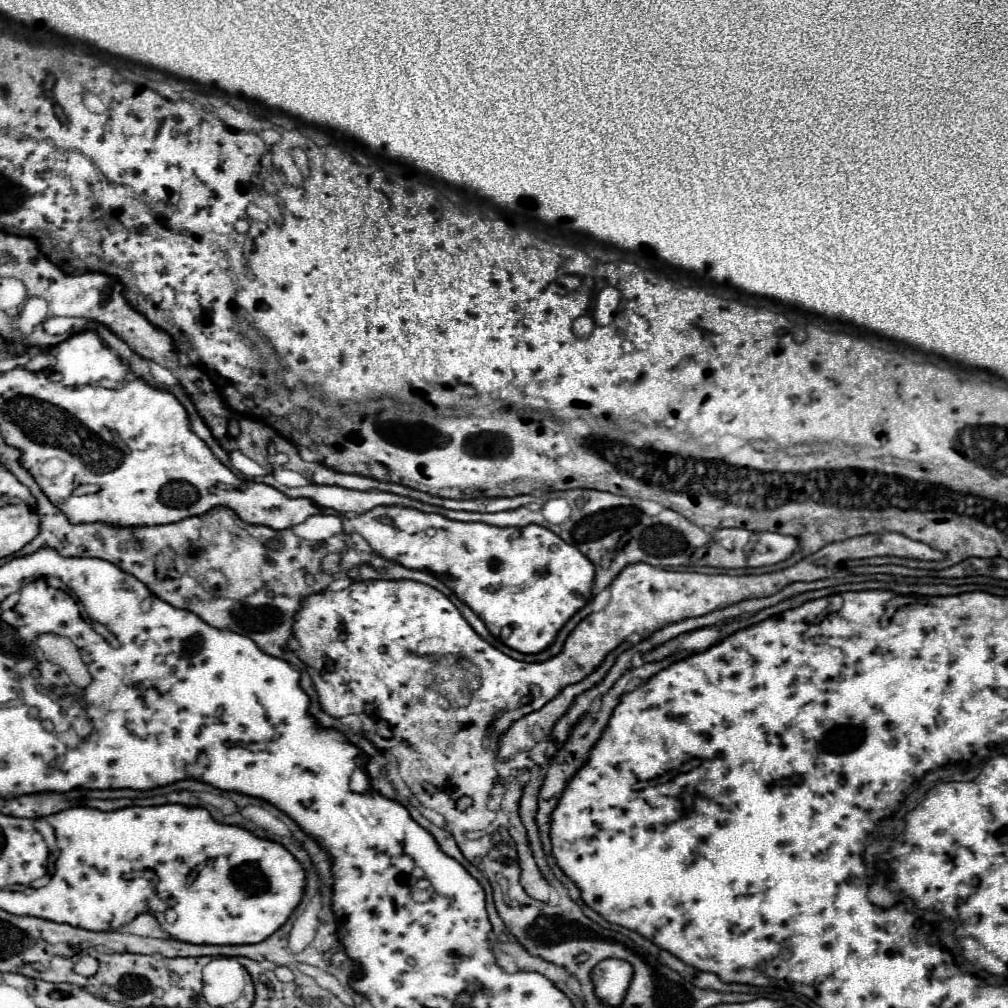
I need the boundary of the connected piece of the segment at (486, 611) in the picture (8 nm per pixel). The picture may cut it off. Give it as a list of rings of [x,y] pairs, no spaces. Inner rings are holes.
[[[381,505],[381,507],[375,507],[367,513],[361,513],[361,515],[355,515],[355,517],[343,517],[343,531],[345,533],[359,533],[365,541],[369,541],[373,553],[381,555],[381,557],[387,557],[391,561],[399,561],[399,565],[403,567],[409,567],[409,569],[419,569],[419,571],[429,571],[429,573],[435,573],[435,575],[453,575],[455,579],[461,581],[461,601],[465,605],[471,607],[471,611],[487,625],[487,629],[499,639],[503,641],[507,647],[519,651],[519,653],[539,653],[543,651],[545,647],[549,647],[553,643],[553,639],[557,637],[559,629],[591,599],[591,589],[593,589],[593,581],[595,581],[595,567],[591,565],[591,561],[579,551],[575,549],[573,545],[567,545],[561,537],[557,537],[553,531],[545,529],[545,527],[539,527],[539,525],[527,525],[527,527],[495,527],[495,525],[487,525],[487,523],[461,523],[461,521],[451,521],[443,515],[437,515],[437,513],[423,513],[423,511],[417,511],[417,509],[411,509],[411,507],[397,507],[397,505]],[[429,529],[435,529],[435,535],[429,535],[427,531]]]

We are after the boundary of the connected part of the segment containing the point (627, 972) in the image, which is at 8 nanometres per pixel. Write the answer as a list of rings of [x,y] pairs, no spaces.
[[[605,959],[593,967],[591,981],[595,987],[595,995],[603,1005],[621,1007],[627,985],[631,983],[631,965],[619,959]]]

